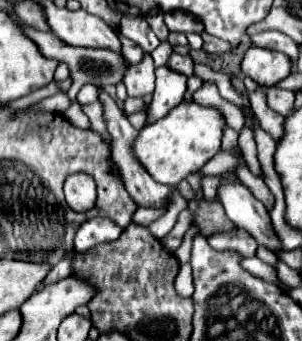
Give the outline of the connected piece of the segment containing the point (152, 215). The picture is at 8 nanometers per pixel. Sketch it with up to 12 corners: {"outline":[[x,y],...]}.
{"outline":[[139,208],[133,224],[149,226],[165,208]]}

